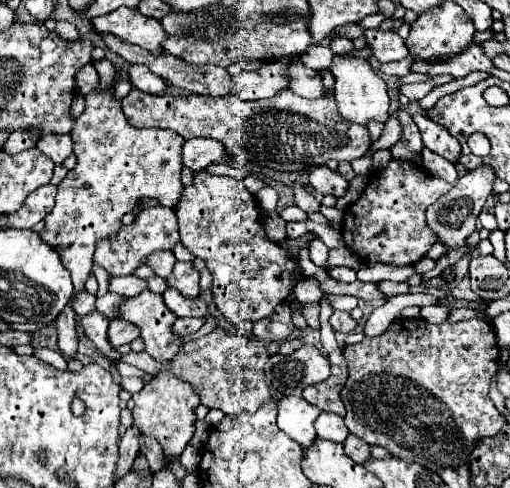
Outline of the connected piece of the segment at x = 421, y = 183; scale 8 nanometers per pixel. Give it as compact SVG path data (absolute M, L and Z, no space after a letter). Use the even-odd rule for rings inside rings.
M391 160L383 170L377 174L371 174L369 186L361 194L361 198L347 210L345 214L345 226L343 226L343 240L349 250L353 250L363 262L367 264L393 264L393 266L407 266L419 262L431 246L437 242L437 234L427 226L425 210L439 200L439 196L447 194L451 186L445 180L427 180L427 170L413 164L413 162L401 162Z

